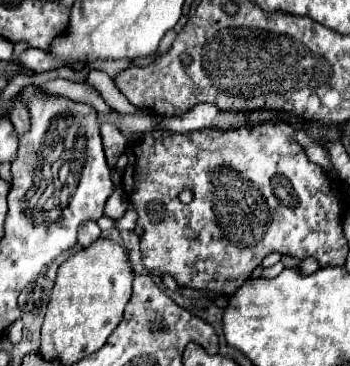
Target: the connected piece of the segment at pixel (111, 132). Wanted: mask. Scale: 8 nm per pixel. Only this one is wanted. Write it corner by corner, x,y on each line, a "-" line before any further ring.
103,123
101,125
101,139
103,139
103,149
105,149
107,165
115,167
119,155
127,147
127,139
121,135
121,131
117,131
117,127
111,127
111,123

